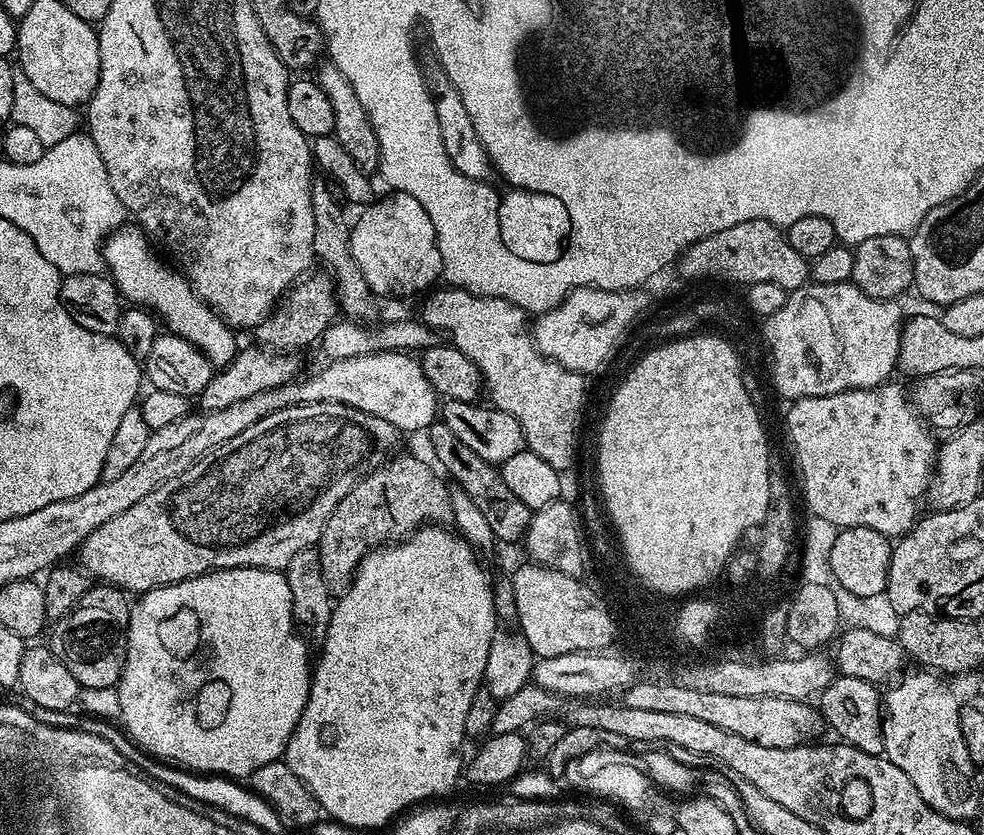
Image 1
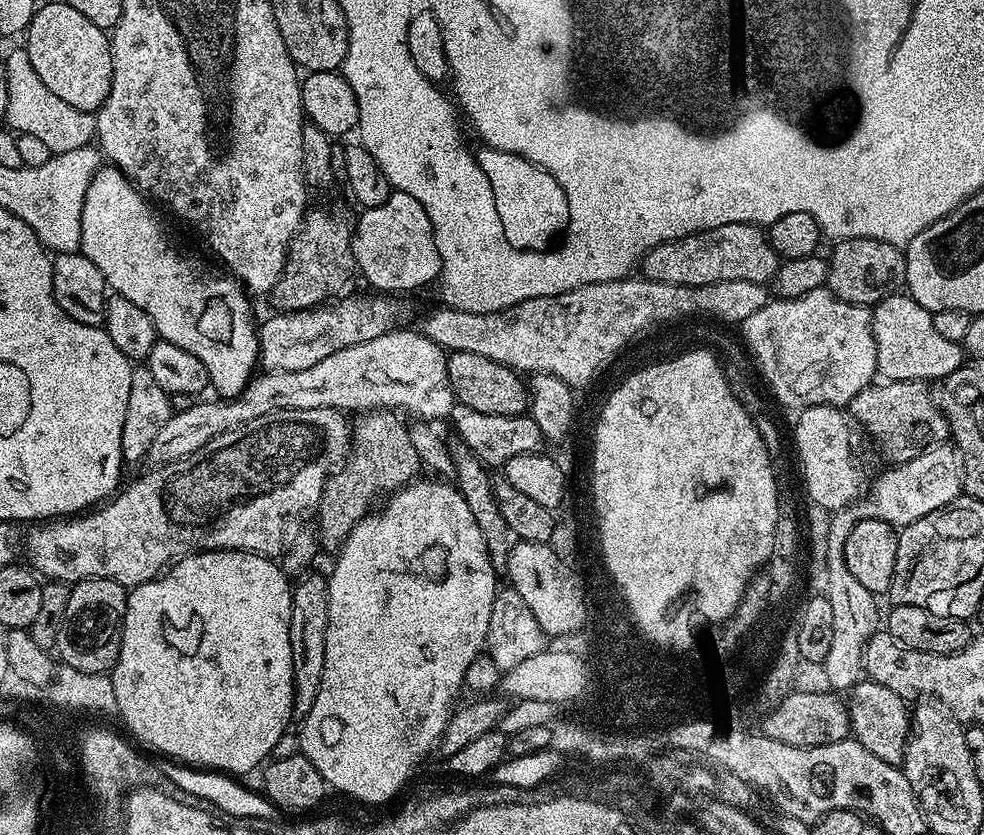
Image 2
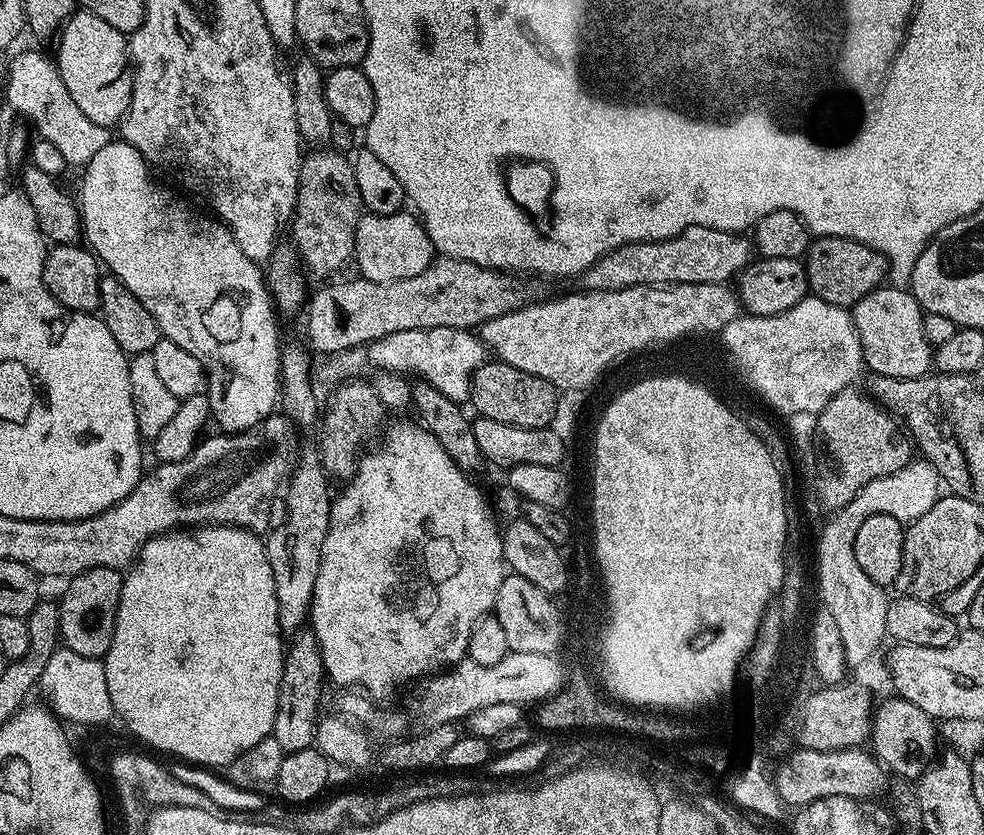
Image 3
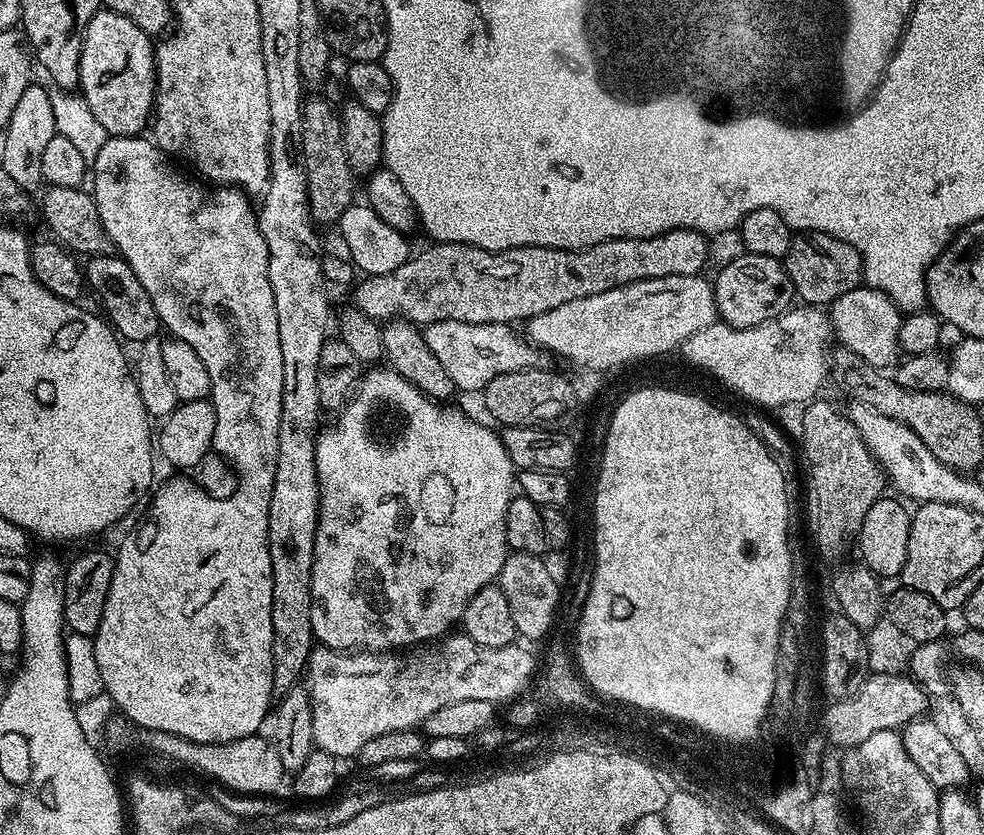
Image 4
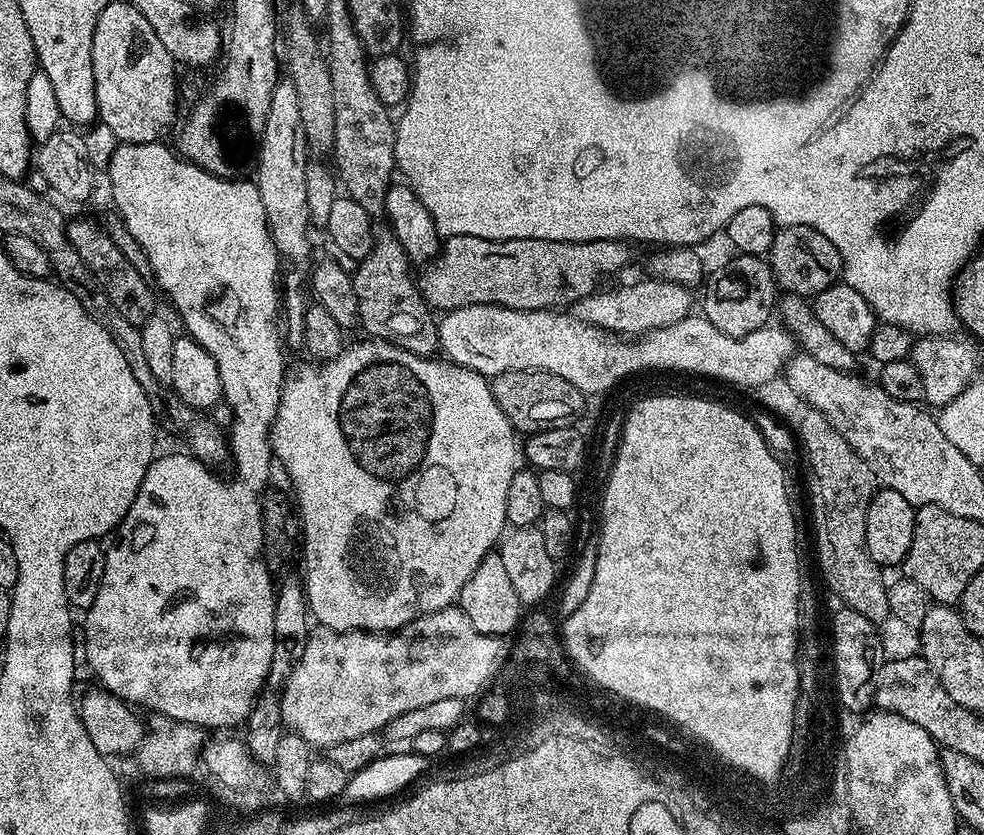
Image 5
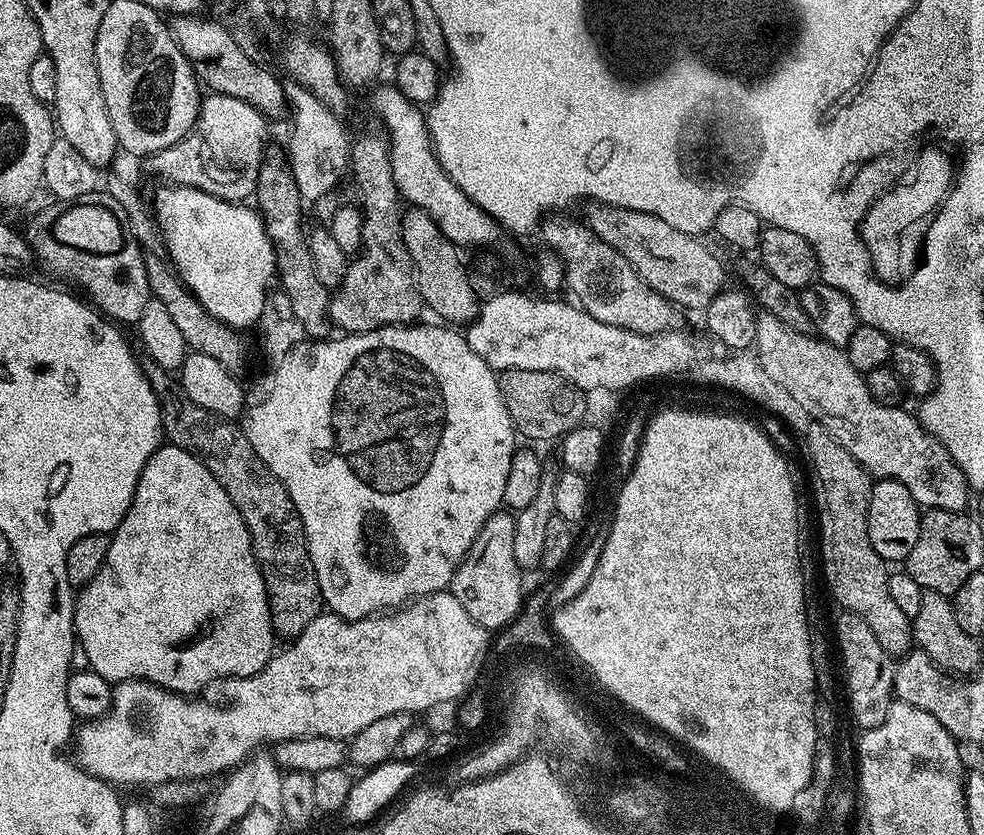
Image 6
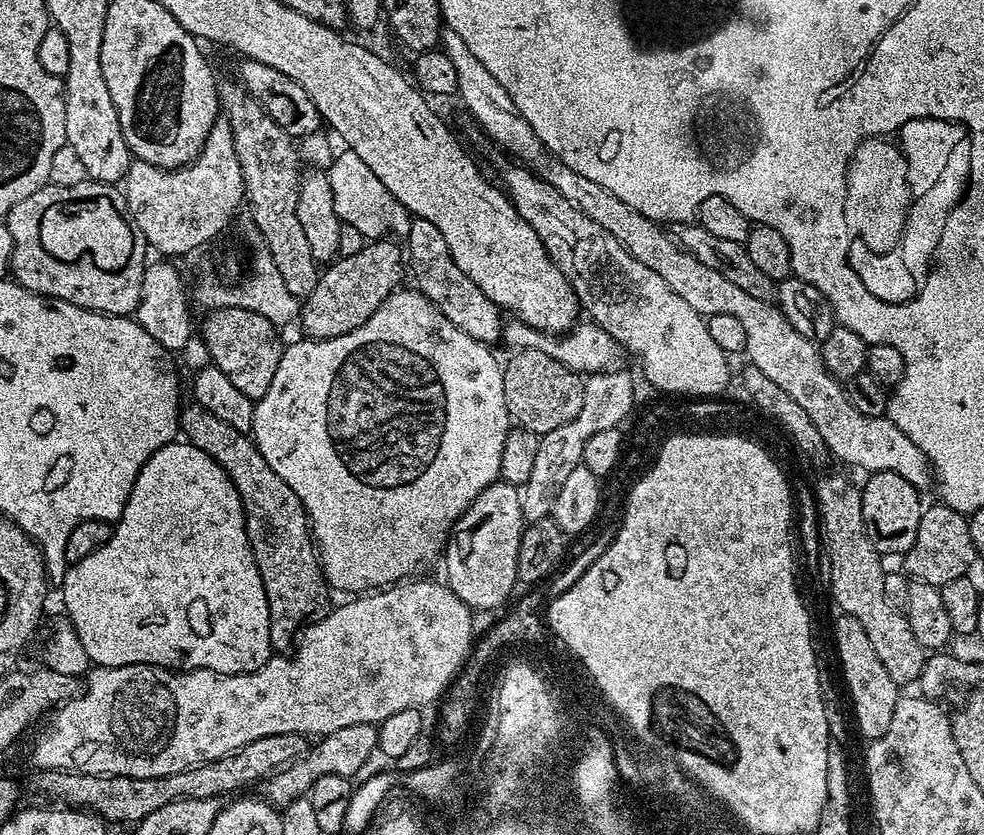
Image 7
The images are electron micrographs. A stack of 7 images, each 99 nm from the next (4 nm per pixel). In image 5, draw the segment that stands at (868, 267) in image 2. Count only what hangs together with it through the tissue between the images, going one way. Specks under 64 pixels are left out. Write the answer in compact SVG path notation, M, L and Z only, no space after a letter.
M785 224L777 227L774 242L770 242L766 259L772 267L777 285L784 292L793 292L805 298L822 294L822 290L837 283L842 276L840 255L834 242L830 242L826 234L818 234L818 230L810 226Z

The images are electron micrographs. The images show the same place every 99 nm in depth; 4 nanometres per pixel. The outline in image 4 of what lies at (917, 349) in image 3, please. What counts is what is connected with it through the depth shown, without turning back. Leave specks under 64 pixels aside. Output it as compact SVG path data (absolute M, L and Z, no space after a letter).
M861 286L842 294L830 306L832 335L843 347L854 350L858 358L866 358L870 366L888 370L901 355L898 330L902 313L896 303L878 290Z

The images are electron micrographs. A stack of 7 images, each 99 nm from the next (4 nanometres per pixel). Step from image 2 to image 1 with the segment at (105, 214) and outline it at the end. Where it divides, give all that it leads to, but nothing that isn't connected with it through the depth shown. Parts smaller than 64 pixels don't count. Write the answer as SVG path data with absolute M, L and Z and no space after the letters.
M121 226L104 241L104 263L107 275L117 292L125 301L151 310L162 321L163 327L186 338L213 366L229 364L236 357L238 343L237 333L233 331L227 320L218 315L201 296L192 289L183 271L175 267L167 268L152 253L153 245L139 227Z

